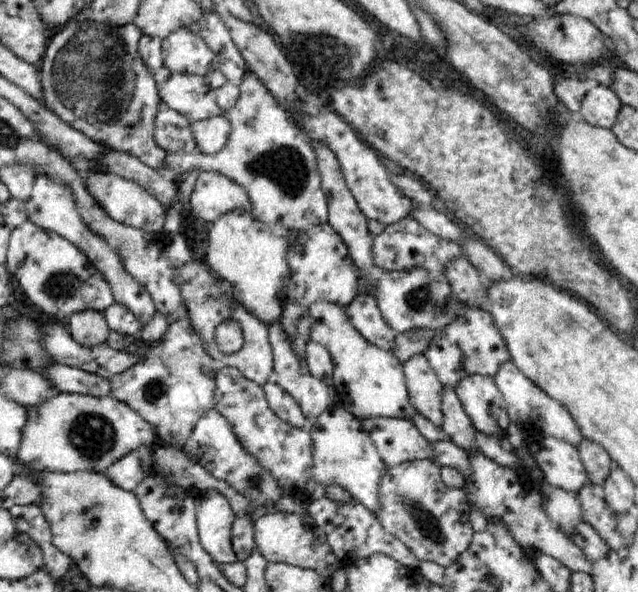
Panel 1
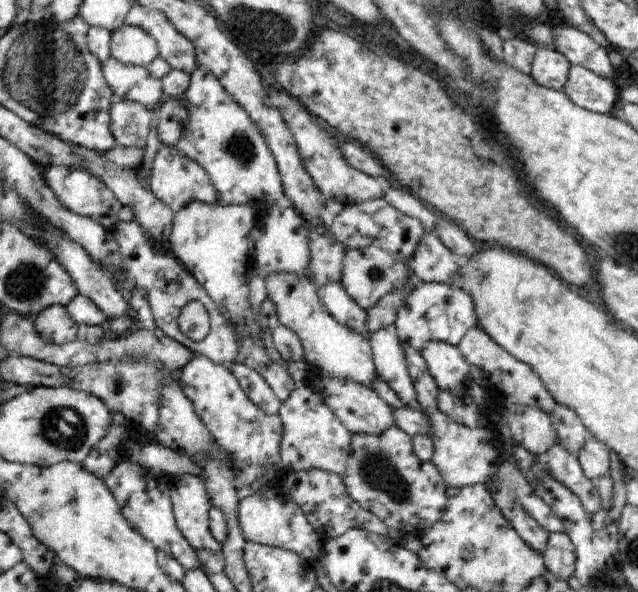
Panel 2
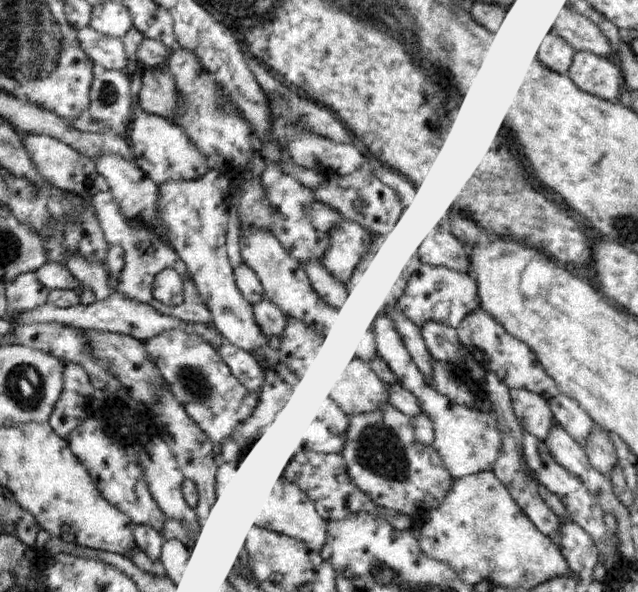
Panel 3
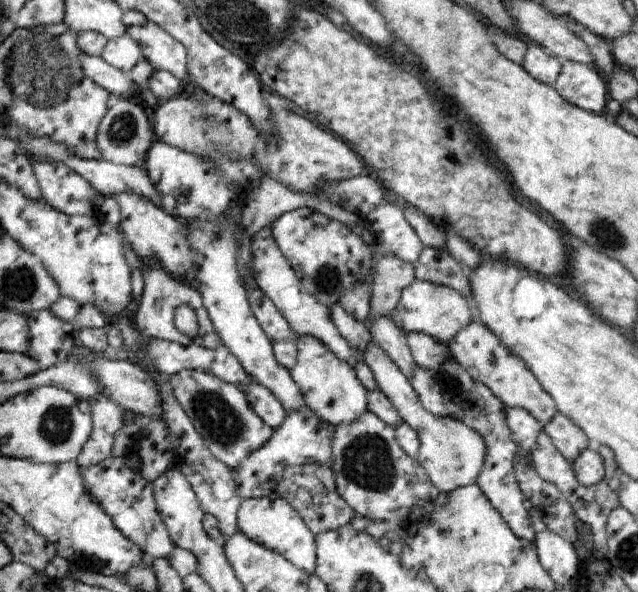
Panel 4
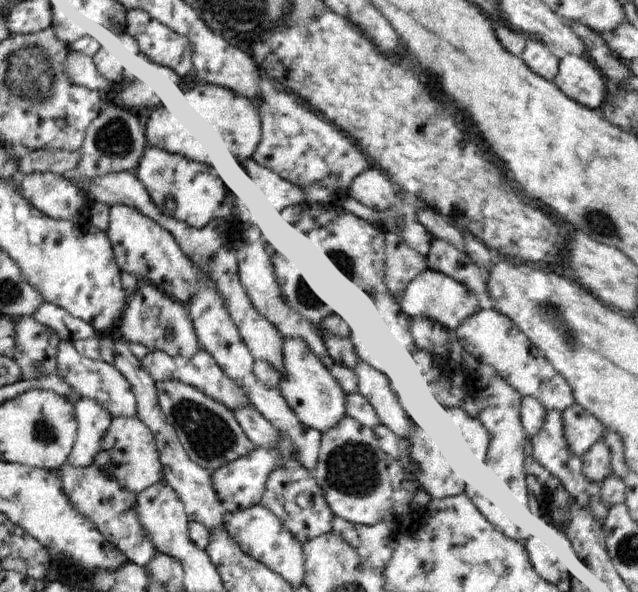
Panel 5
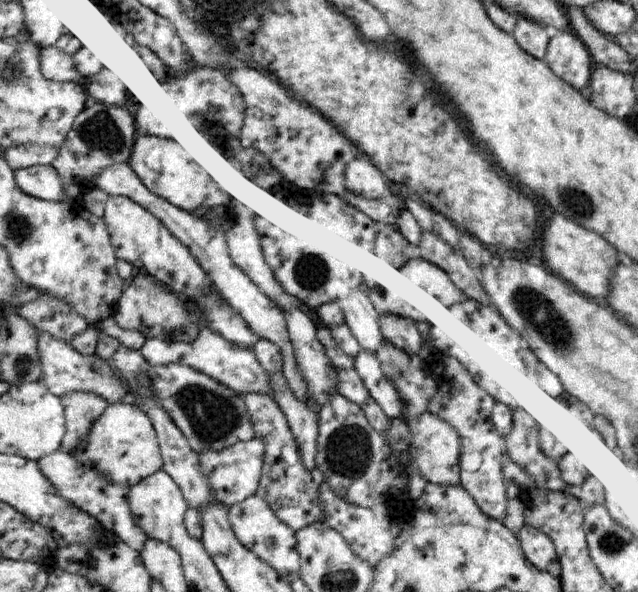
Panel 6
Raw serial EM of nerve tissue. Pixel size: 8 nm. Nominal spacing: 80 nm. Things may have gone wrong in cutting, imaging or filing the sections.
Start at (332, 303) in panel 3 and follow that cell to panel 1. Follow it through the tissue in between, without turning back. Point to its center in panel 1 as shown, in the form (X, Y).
(363, 312)

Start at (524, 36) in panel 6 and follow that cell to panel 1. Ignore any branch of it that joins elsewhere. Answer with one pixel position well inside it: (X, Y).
(601, 108)

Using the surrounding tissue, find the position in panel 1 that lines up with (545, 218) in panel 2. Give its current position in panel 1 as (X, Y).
(582, 254)

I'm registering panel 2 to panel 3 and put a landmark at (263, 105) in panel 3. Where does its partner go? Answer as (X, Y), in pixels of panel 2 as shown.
(284, 137)

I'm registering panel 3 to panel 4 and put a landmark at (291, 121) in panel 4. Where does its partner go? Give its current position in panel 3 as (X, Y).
(270, 89)

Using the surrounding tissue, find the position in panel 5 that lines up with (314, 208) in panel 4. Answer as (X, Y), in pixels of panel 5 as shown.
(323, 200)

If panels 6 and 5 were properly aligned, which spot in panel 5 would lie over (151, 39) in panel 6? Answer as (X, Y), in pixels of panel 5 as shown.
(158, 54)

